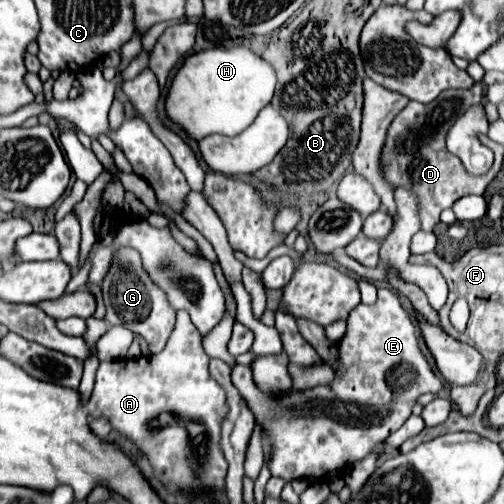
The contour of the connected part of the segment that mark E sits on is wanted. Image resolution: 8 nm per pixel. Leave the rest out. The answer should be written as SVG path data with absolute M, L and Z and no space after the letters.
M378 289L378 301L374 305L360 303L356 311L350 313L348 331L340 341L340 361L346 367L346 375L342 379L334 379L330 387L314 387L308 391L292 389L288 395L278 399L270 399L254 385L252 371L248 367L240 365L232 369L232 383L246 399L256 421L264 427L264 437L270 447L270 471L274 477L290 481L300 477L326 479L330 471L350 467L364 459L376 443L384 441L404 425L420 395L438 393L442 389L442 381L436 377L418 347L416 327L392 289Z

